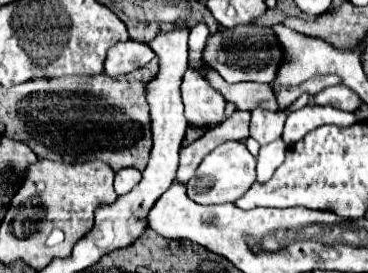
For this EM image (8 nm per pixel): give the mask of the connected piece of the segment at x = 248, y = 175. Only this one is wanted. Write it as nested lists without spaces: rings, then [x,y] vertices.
[[[228,141],[218,145],[212,153],[208,153],[200,167],[196,169],[196,175],[186,183],[188,197],[196,203],[234,203],[240,199],[256,181],[256,157],[248,151],[248,147],[242,141]]]

